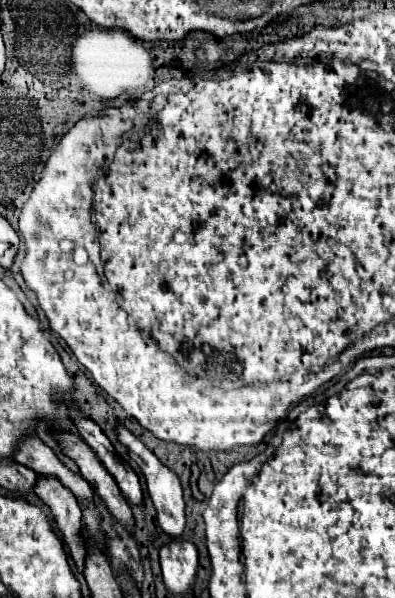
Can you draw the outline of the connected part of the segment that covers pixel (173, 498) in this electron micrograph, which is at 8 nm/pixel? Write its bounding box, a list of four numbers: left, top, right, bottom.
[118,428,186,538]

